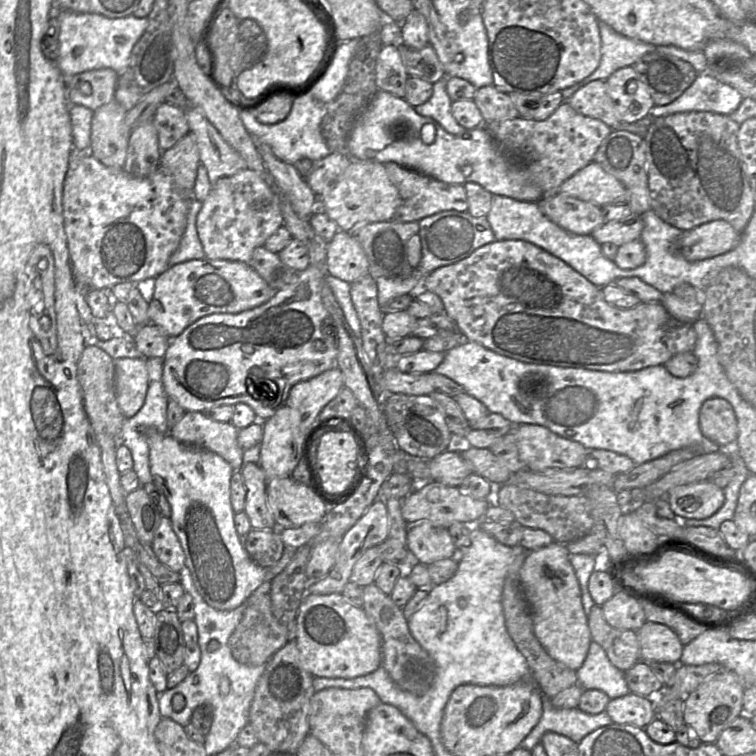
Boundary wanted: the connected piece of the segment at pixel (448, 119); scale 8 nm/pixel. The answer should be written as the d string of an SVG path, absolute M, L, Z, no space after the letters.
M444 77L433 84L429 100L414 109L419 115L434 119L448 133L462 136L467 130L458 124L451 113L452 101L446 91L447 79L448 77Z

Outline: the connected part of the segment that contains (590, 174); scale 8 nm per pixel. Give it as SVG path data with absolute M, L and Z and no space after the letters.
M595 162L564 181L557 193L567 194L600 207L629 201L629 193L622 183Z

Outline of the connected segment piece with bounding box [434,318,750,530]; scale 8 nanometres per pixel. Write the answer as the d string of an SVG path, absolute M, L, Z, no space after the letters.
M704 318L693 324L697 341L692 353L698 360L696 371L688 377L675 377L663 365L650 366L637 371L607 372L584 368L556 367L525 363L506 357L473 341L462 343L446 352L435 373L446 376L460 384L465 391L482 402L491 413L500 414L513 425L536 424L548 428L557 435L582 444L586 449L614 451L642 464L659 458L673 450L694 447L698 454L705 454L725 448L731 459L734 476L724 488L725 501L722 507L706 519L686 519L677 517L683 527L705 526L718 530L722 522L733 520L738 503L740 488L750 475L743 458L738 454L737 440L733 447L719 447L706 438L700 429L699 414L702 404L710 398L724 398L731 403L735 414L739 401L748 404L737 388L726 376L718 359L718 343L714 333Z

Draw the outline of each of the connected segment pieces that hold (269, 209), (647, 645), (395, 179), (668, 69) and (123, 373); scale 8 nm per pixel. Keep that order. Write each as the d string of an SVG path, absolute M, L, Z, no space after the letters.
M246 168L212 186L196 225L206 258L250 264L253 250L263 246L283 223L277 192L256 171Z
M646 621L636 634L641 650L641 661L680 664L684 646L671 628Z
M395 162L384 163L384 166L389 179L401 197L401 204L396 209L392 221L413 222L442 211L465 212L468 210L469 203L464 185L448 184L416 170L400 166Z
M658 52L644 55L632 67L646 84L656 106L676 100L698 75L690 63Z
M145 357L115 359L115 387L118 405L126 418L143 406L149 388Z

